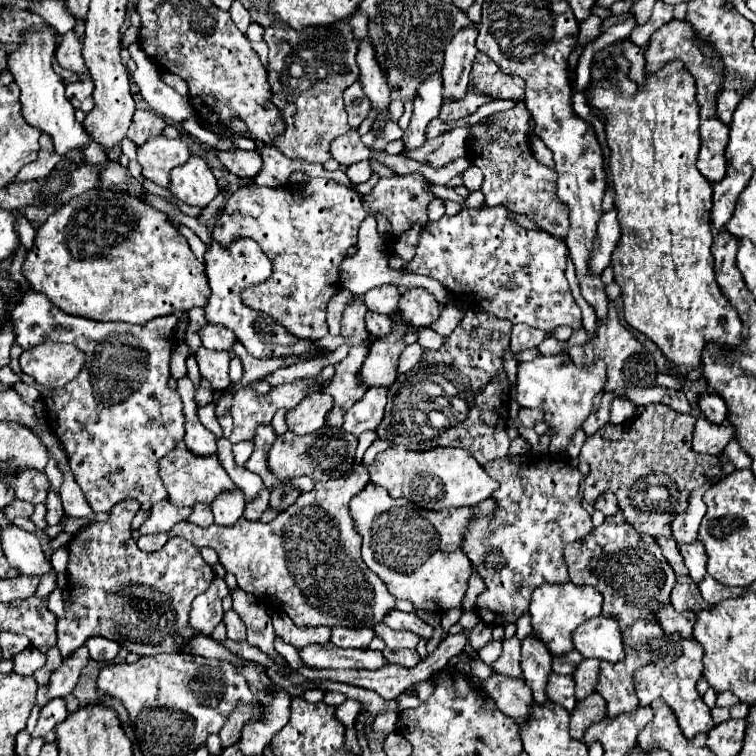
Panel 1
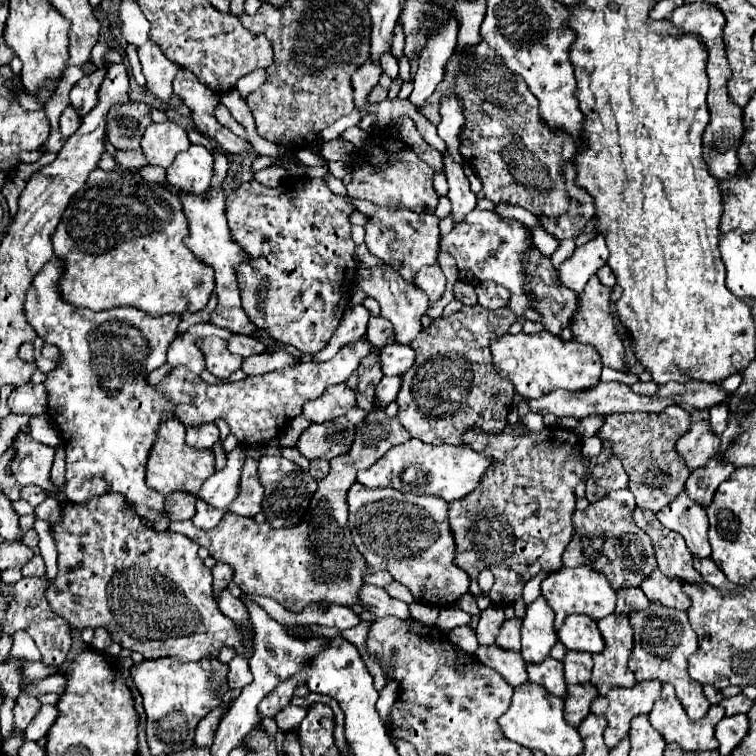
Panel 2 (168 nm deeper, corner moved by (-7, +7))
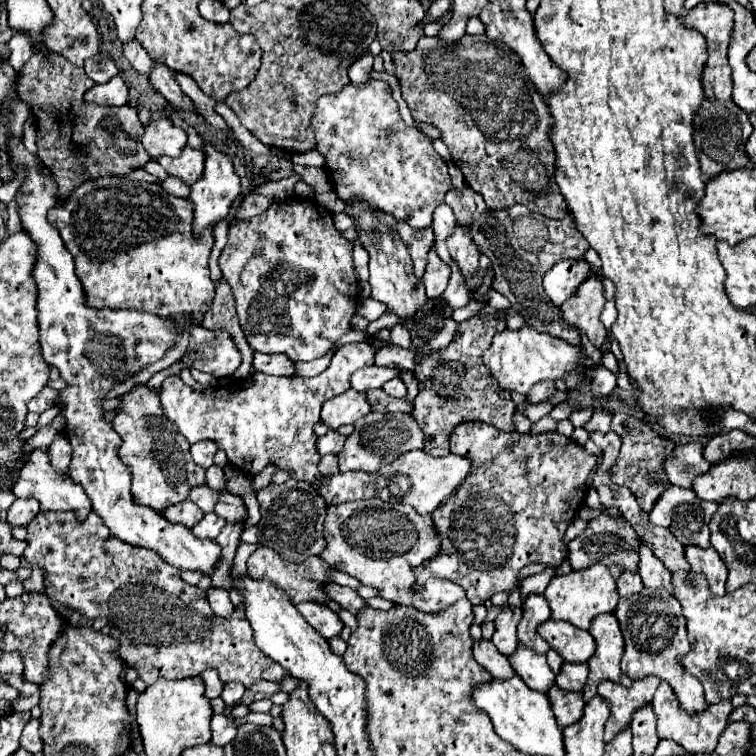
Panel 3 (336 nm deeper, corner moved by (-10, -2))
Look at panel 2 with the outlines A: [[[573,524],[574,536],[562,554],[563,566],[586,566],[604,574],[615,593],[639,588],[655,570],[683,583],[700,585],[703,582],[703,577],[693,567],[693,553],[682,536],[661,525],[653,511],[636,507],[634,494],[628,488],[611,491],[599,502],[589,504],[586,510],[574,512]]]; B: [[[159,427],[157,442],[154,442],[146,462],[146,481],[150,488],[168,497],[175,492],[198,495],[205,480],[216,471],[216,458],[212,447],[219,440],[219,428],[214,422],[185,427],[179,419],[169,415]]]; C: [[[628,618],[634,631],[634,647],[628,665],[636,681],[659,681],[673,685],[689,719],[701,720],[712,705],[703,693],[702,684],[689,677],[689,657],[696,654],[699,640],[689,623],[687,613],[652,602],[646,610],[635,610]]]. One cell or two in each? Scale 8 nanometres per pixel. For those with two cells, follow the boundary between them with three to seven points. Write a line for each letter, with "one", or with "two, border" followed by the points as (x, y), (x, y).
A: two, border (636, 507), (632, 511), (632, 519), (652, 540), (658, 569)
B: two, border (186, 427), (185, 441), (189, 445), (194, 448), (211, 449)
C: one

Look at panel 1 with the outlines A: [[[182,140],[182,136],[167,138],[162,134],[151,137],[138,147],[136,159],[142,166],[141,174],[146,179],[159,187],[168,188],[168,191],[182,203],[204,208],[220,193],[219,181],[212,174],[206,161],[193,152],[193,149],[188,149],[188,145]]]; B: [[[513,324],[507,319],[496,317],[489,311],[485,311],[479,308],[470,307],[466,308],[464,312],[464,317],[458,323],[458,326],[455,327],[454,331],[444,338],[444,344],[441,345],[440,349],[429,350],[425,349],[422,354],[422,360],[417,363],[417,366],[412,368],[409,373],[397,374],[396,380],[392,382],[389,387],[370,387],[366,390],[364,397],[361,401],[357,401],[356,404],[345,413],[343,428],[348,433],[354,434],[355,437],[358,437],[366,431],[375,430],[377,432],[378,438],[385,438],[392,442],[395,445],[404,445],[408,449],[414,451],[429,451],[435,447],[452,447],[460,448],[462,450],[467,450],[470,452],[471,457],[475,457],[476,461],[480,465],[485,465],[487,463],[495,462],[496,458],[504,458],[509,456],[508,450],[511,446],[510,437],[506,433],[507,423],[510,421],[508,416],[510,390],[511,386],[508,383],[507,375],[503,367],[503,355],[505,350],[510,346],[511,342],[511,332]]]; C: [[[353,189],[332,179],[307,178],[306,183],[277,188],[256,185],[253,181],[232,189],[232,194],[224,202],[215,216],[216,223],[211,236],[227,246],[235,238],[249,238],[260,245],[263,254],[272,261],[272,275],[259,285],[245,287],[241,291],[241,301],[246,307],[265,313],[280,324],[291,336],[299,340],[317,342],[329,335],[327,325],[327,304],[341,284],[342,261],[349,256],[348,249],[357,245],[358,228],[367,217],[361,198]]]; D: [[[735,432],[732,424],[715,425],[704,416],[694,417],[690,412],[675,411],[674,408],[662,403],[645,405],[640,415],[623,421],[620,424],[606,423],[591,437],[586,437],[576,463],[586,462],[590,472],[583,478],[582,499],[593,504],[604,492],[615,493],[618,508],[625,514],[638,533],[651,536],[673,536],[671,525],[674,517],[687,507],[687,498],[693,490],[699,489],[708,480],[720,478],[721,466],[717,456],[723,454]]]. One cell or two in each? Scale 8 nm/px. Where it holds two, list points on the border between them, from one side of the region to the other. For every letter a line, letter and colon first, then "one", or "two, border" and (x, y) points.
A: two, border (193, 152), (184, 162), (178, 164), (169, 173), (167, 187)
B: two, border (388, 388), (383, 416), (375, 429)
C: one
D: two, border (697, 418), (693, 427), (690, 447), (696, 452), (716, 456)

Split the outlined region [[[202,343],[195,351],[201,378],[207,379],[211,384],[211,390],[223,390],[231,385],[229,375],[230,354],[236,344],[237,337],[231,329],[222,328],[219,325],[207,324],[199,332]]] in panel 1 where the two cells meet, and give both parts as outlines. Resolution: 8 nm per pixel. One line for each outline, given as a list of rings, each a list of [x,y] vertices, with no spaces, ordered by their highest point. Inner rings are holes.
[[[207,324],[199,332],[202,346],[211,352],[229,352],[233,350],[237,337],[231,329],[219,325]]]
[[[203,346],[198,347],[194,356],[201,378],[207,379],[211,390],[223,390],[231,385],[229,375],[230,354],[228,352],[211,352]]]

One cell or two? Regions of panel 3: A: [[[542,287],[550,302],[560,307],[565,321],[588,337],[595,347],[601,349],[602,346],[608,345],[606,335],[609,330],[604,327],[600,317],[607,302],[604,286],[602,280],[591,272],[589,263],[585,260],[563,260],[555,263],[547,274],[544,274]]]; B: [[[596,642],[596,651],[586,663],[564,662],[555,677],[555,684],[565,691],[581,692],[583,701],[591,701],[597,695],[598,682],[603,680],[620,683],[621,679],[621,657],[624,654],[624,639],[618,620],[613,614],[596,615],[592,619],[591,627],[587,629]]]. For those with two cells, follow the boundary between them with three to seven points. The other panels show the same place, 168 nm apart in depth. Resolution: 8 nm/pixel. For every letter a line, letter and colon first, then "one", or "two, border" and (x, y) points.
A: two, border (591, 273), (575, 289), (574, 293), (559, 306)
B: two, border (586, 662), (588, 672), (582, 691)

